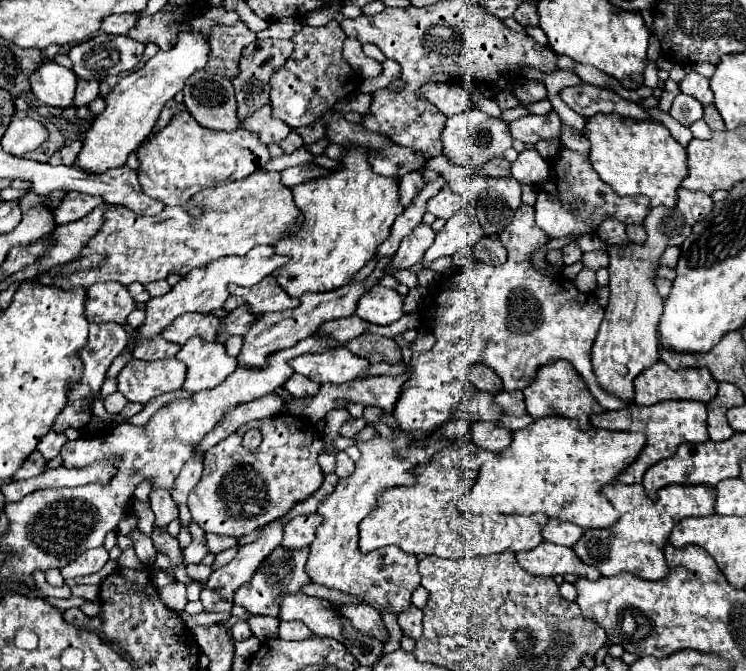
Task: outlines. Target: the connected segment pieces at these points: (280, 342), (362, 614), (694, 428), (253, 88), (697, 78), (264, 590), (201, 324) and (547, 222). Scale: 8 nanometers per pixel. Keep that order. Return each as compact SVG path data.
M348 283L342 285L340 289L328 291L328 293L304 293L300 297L300 307L290 309L290 311L278 311L278 313L264 313L246 333L244 333L244 345L238 355L238 365L250 367L250 369L262 369L268 361L268 357L276 351L290 349L298 341L310 337L324 321L338 319L338 317L348 317L354 315L356 311L356 301L364 291L370 287L364 287L362 283Z
M342 605L340 615L350 619L356 629L362 633L372 633L372 637L380 637L380 641L388 639L388 631L384 627L382 617L372 605Z
M662 401L652 407L640 407L636 403L628 405L626 409L620 411L604 411L600 415L590 417L594 427L604 427L612 431L640 431L646 435L646 445L640 453L640 457L628 465L620 475L620 483L642 483L644 473L658 461L668 459L676 453L680 443L696 443L696 441L708 441L708 431L706 431L706 405L700 401Z
M264 39L254 41L252 45L244 47L244 53L240 57L240 75L236 77L234 89L236 89L236 101L238 101L238 119L242 121L248 117L248 113L254 113L254 109L260 109L260 105L268 103L268 81L274 69L284 65L284 61L292 55L292 41L290 39Z
M690 71L686 75L684 81L680 81L680 89L682 93L686 95L692 95L694 99L698 99L702 105L708 105L712 103L712 89L710 89L710 81L696 73L696 71Z
M278 545L262 561L262 565L256 569L256 573L252 575L252 581L248 581L248 583L240 585L240 589L236 589L234 603L240 605L240 607L244 607L250 613L256 613L256 615L272 615L272 617L278 617L282 599L286 595L292 595L292 593L302 591L302 587L310 583L310 577L306 573L308 551L310 551L308 547L306 549L300 549L300 551L290 551L290 549L282 547L282 545Z
M190 313L174 319L160 335L170 343L184 345L194 335L202 337L204 341L215 341L218 329L220 329L220 319L213 314Z
M566 147L560 149L560 153L548 161L550 175L548 181L536 187L538 199L536 199L536 225L546 231L552 239L566 237L566 235L584 235L596 233L600 223L606 217L614 217L622 221L624 225L642 225L644 217L650 211L650 201L646 197L620 197L612 193L610 185L604 185L600 175L592 171L590 159L586 155L580 155L576 151L570 151Z

